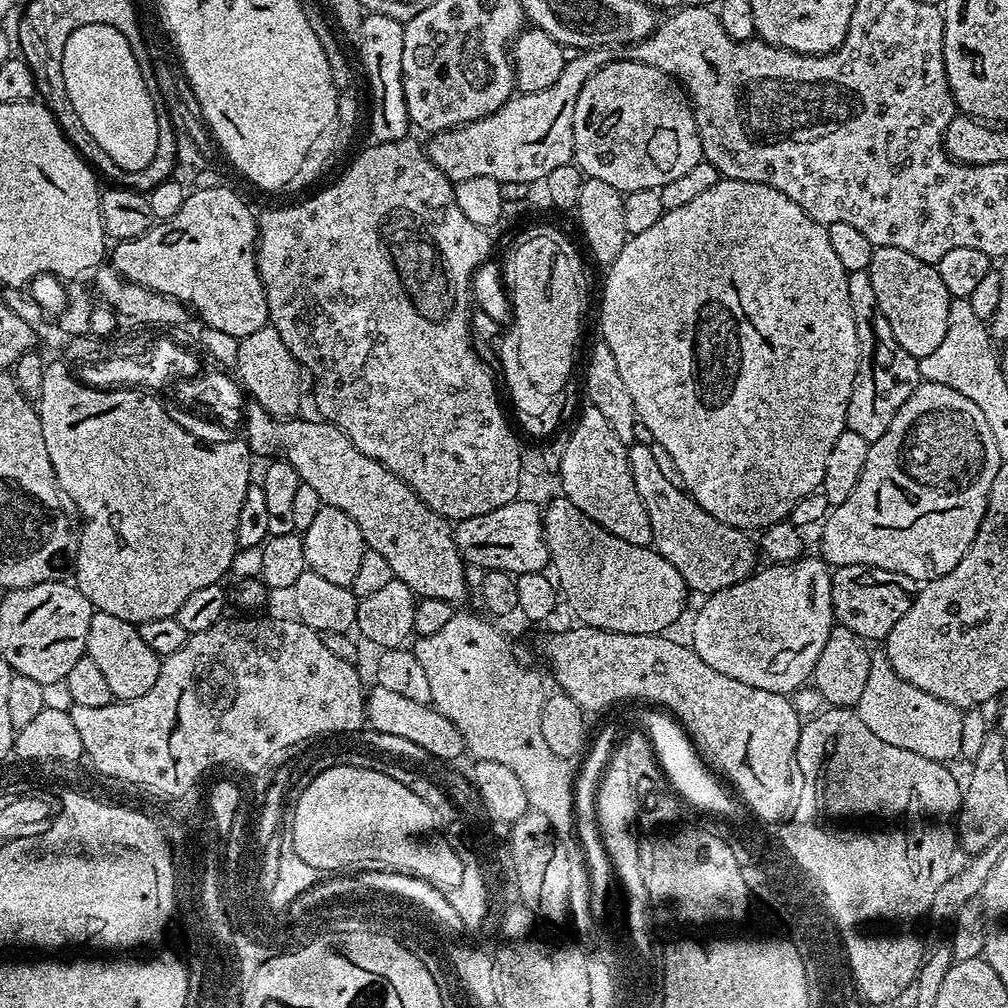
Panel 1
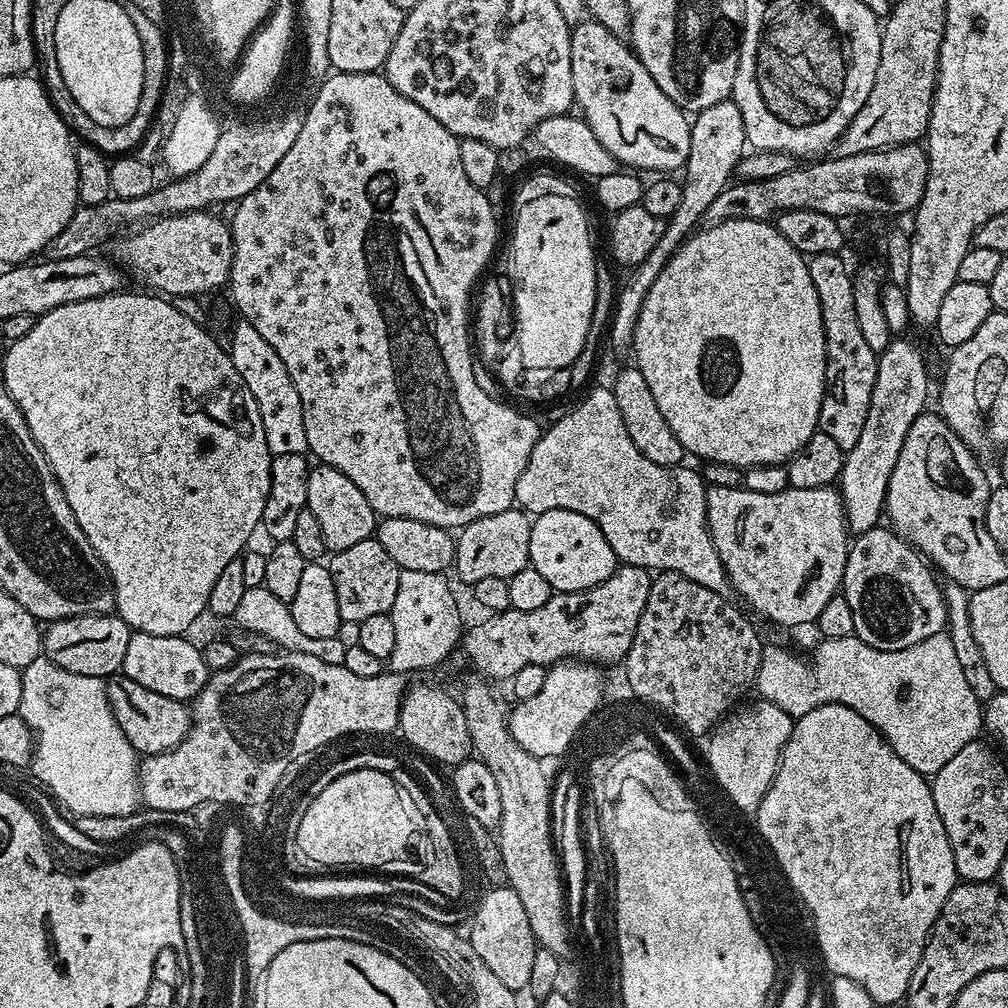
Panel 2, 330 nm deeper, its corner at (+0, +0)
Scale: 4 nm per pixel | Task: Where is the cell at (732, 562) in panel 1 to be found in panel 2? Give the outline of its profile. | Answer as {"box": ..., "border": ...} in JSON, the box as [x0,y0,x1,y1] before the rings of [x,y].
{"box":[706,486,850,628],"border":[[[711,486],[706,494],[706,514],[708,515],[708,532],[712,535],[714,546],[718,550],[718,558],[722,558],[722,566],[732,583],[733,593],[741,596],[754,611],[784,628],[796,628],[799,624],[815,625],[818,614],[826,607],[826,602],[834,598],[841,591],[844,582],[844,571],[848,561],[850,547],[850,529],[848,526],[848,514],[844,511],[844,497],[835,487],[815,488],[814,490],[798,490],[789,486],[778,494],[754,494],[754,490],[739,486],[727,488],[726,486]]]}

